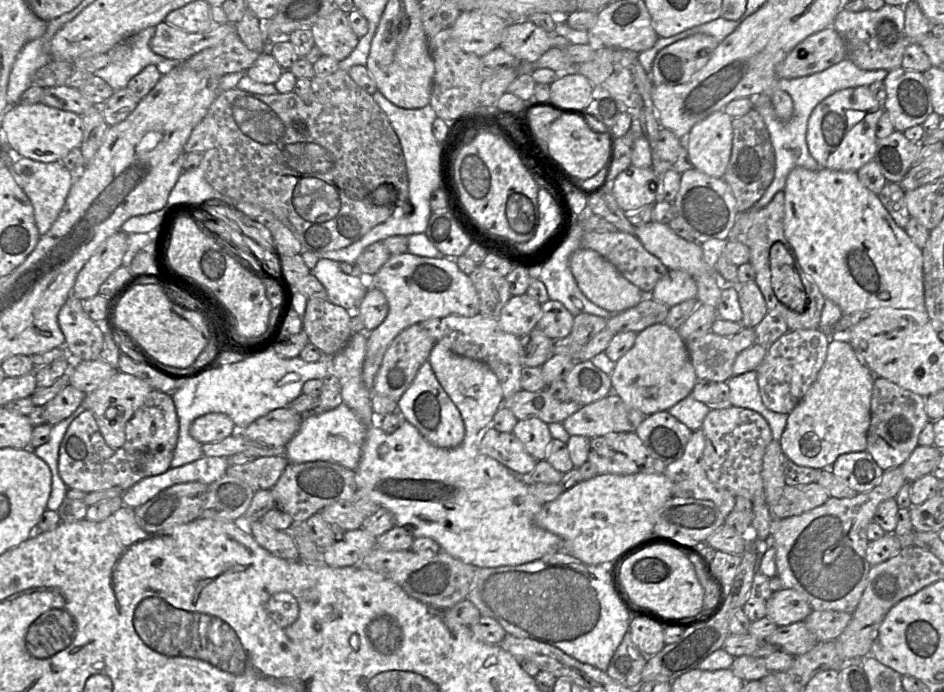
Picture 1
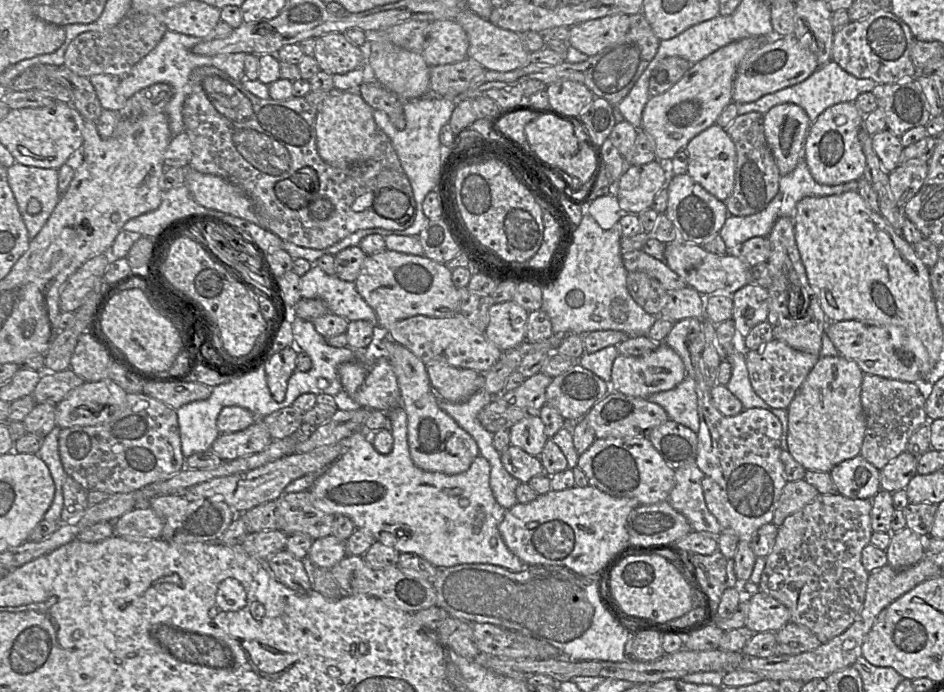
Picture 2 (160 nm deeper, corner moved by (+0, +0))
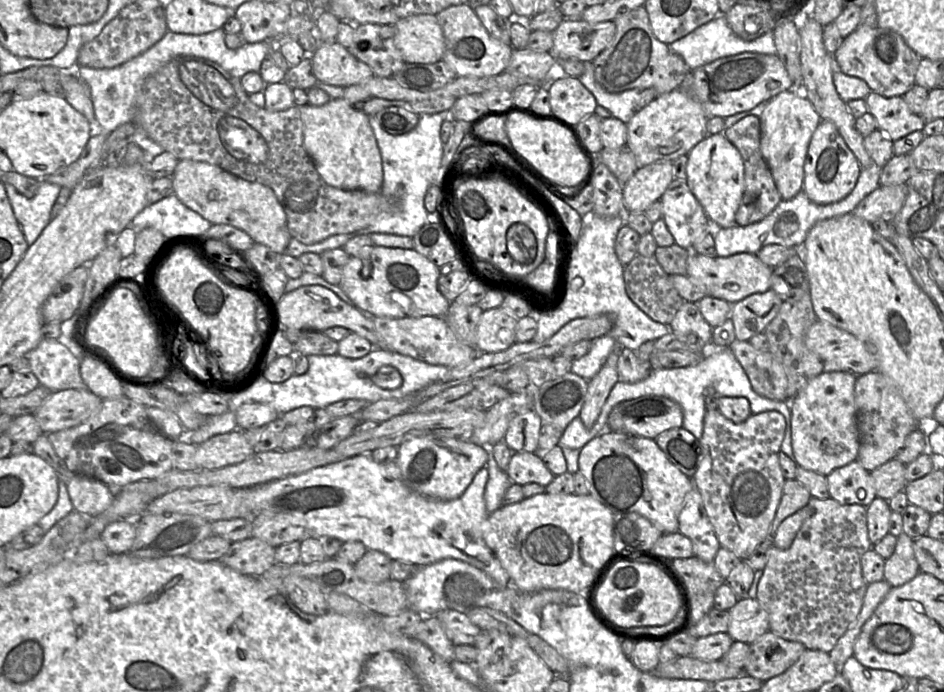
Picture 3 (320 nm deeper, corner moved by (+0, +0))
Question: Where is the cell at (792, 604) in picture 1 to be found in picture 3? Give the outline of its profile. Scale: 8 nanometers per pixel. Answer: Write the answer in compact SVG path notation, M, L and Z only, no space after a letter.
M740 598L728 611L727 633L734 641L750 644L770 630L769 615L757 599Z

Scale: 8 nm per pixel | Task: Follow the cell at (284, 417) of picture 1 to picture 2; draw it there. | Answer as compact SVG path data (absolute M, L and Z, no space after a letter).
M257 419L244 430L233 433L221 433L211 449L223 460L233 460L248 456L267 447L271 437L262 419Z

